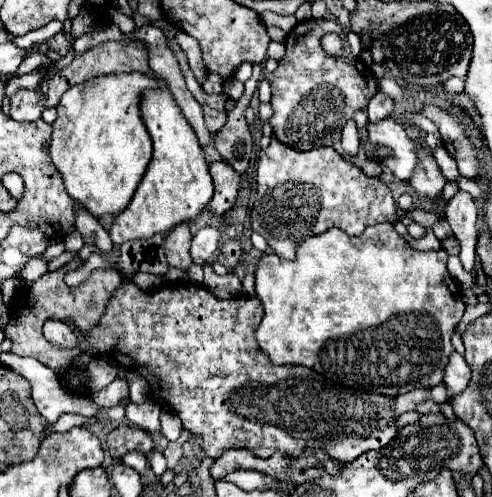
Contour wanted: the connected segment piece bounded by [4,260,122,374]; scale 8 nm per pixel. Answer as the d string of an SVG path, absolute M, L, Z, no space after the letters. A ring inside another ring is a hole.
M72 260L56 272L46 272L30 288L26 288L26 292L22 294L22 300L20 300L20 308L16 310L14 322L8 322L4 326L4 334L12 342L12 350L10 350L12 354L32 356L38 362L52 368L56 374L60 374L60 348L56 344L48 342L42 336L44 320L46 318L56 318L56 320L68 322L78 336L86 336L98 326L98 320L102 318L102 314L108 306L108 300L112 298L114 290L122 282L122 274L118 270L112 270L112 268L96 268L96 270L92 270L90 278L86 278L80 286L74 286L74 288L66 286L64 276L70 270L78 270L80 266L82 266L80 260ZM24 306L26 306L26 312L24 312Z

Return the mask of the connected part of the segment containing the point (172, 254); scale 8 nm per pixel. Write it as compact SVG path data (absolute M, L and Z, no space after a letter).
M178 224L174 226L164 240L164 252L168 258L170 266L178 266L178 268L190 268L192 258L190 258L190 242L192 242L192 234L190 234L190 226Z

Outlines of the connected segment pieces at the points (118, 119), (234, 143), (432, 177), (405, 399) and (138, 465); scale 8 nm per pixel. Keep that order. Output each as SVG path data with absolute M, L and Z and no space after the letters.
M130 72L130 74L108 74L96 76L84 84L72 86L56 106L58 118L52 124L52 142L50 142L50 156L64 178L68 194L80 202L94 218L104 216L118 216L132 200L146 166L152 158L152 140L150 134L140 118L140 90L154 88L156 78Z
M254 64L252 76L246 82L244 96L230 110L224 128L220 132L216 132L216 136L214 136L216 138L216 150L220 152L222 160L228 162L238 174L246 172L248 162L250 162L250 154L252 154L252 146L254 146L248 124L244 120L244 110L250 104L250 98L252 98L254 90L258 88L258 82L262 78L264 78L264 66Z
M420 146L418 154L420 154L420 164L418 164L420 168L414 172L414 178L410 180L410 184L420 196L428 200L436 200L446 184L446 178L442 176L436 160L432 160L432 154L426 146Z
M420 388L420 390L412 390L408 394L396 396L396 404L394 404L394 412L396 414L404 414L408 410L414 410L418 404L422 404L424 400L428 400L428 392L430 388Z
M130 452L130 454L126 454L124 458L122 458L122 462L126 464L126 466L134 468L139 474L143 474L147 467L147 457L142 456L140 452Z

